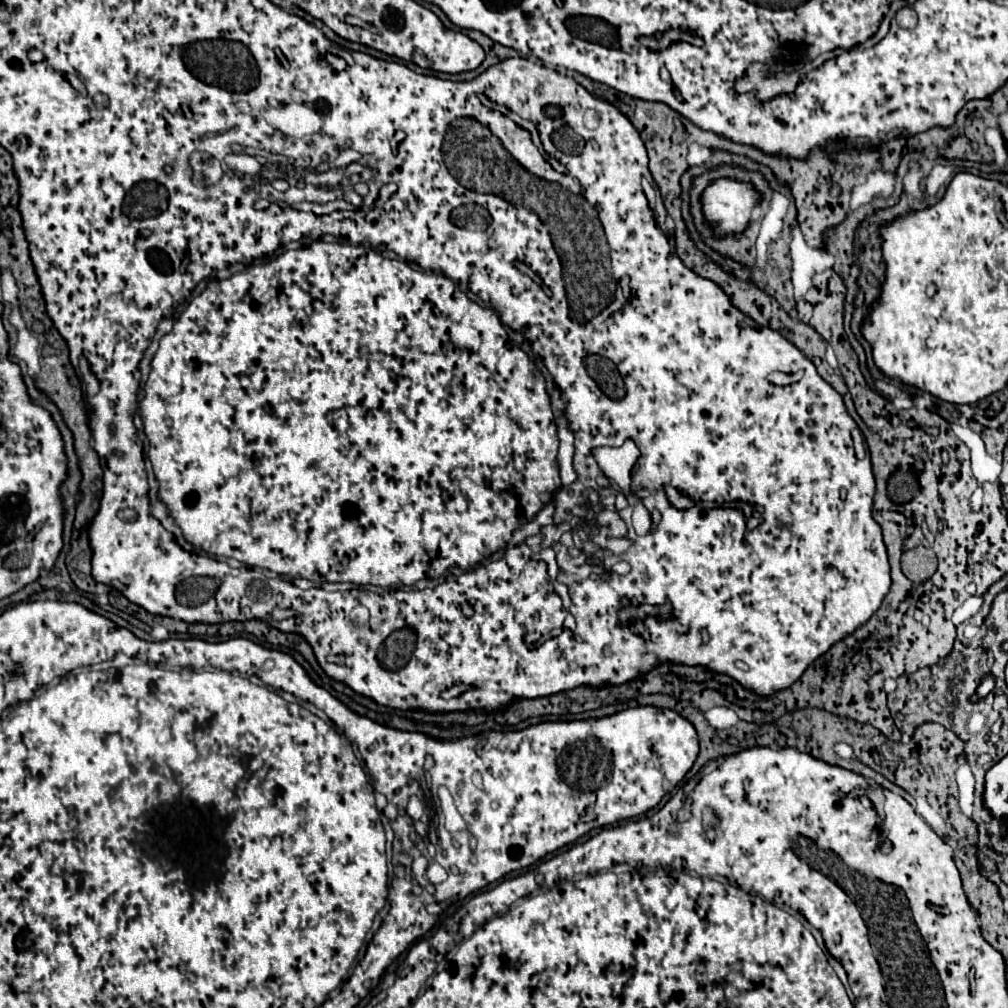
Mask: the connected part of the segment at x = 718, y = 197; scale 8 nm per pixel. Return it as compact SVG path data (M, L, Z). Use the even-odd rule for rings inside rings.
M719 179L703 193L703 213L709 219L709 223L715 225L717 235L739 233L747 227L751 219L751 209L757 205L757 201L759 201L759 195L749 185L729 181L729 179Z

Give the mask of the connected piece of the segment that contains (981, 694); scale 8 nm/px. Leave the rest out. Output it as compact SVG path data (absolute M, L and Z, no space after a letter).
M985 675L983 679L981 679L981 683L977 685L977 689L975 689L975 693L973 693L973 701L979 701L979 699L985 699L989 693L993 693L993 689L995 689L995 677L993 675Z

